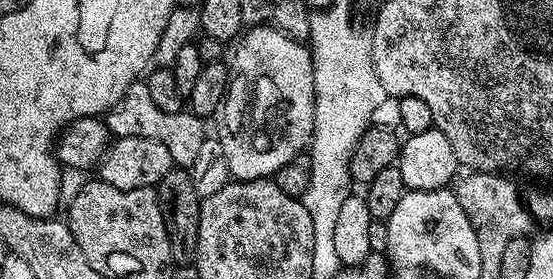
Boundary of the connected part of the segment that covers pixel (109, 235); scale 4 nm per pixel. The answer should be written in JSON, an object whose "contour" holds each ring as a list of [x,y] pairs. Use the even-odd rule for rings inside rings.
{"contour":[[[91,178],[91,183],[86,183],[74,195],[74,200],[70,203],[70,219],[68,226],[72,237],[76,237],[76,245],[88,257],[88,263],[96,263],[96,251],[100,251],[100,241],[110,241],[106,245],[112,245],[112,249],[126,249],[126,215],[162,215],[161,209],[156,209],[158,204],[158,192],[152,187],[141,187],[140,189],[116,189],[116,185],[108,185],[101,179]]]}

